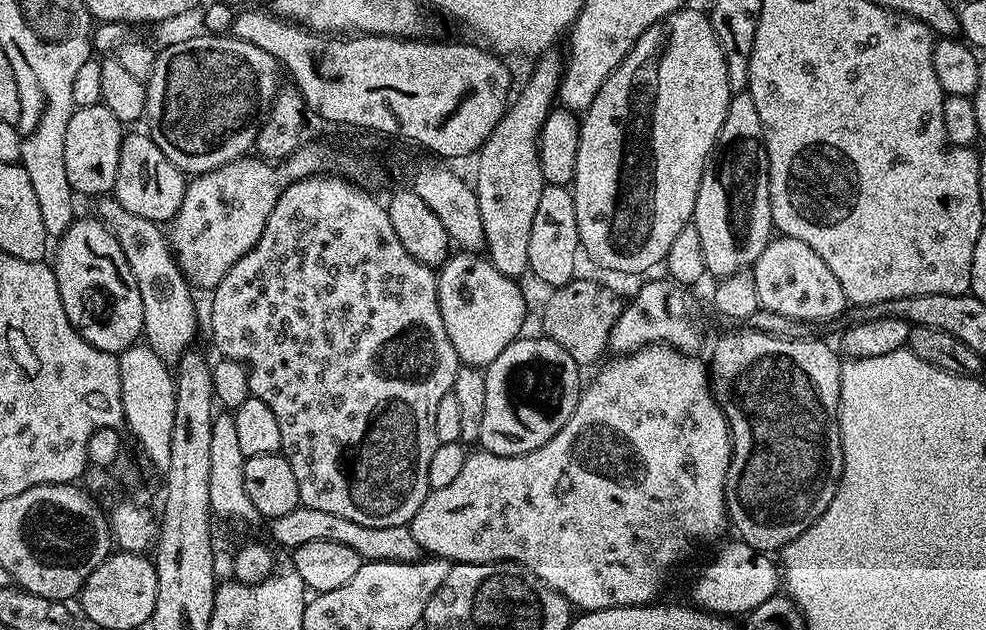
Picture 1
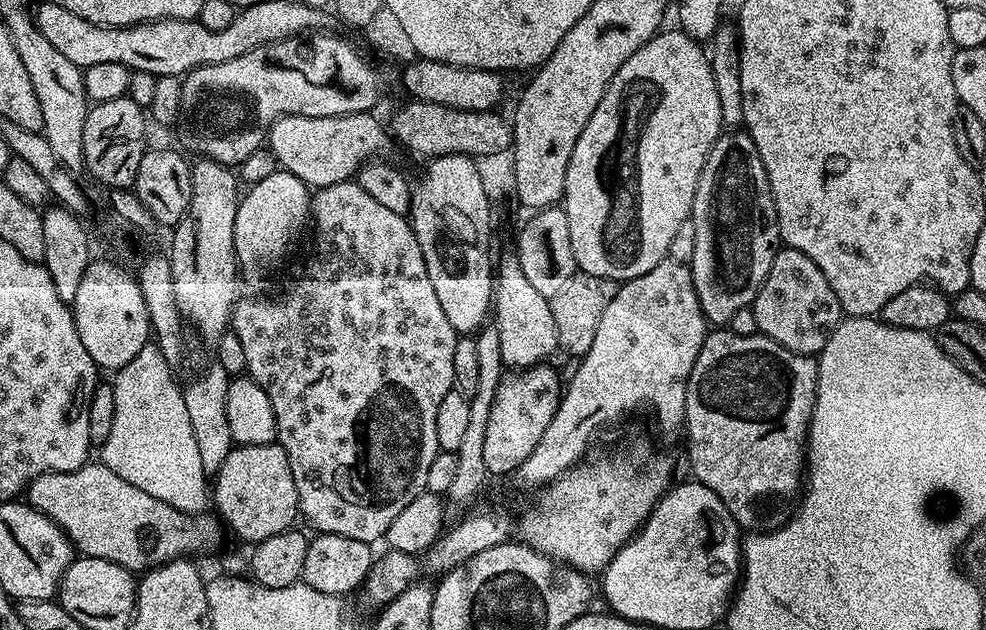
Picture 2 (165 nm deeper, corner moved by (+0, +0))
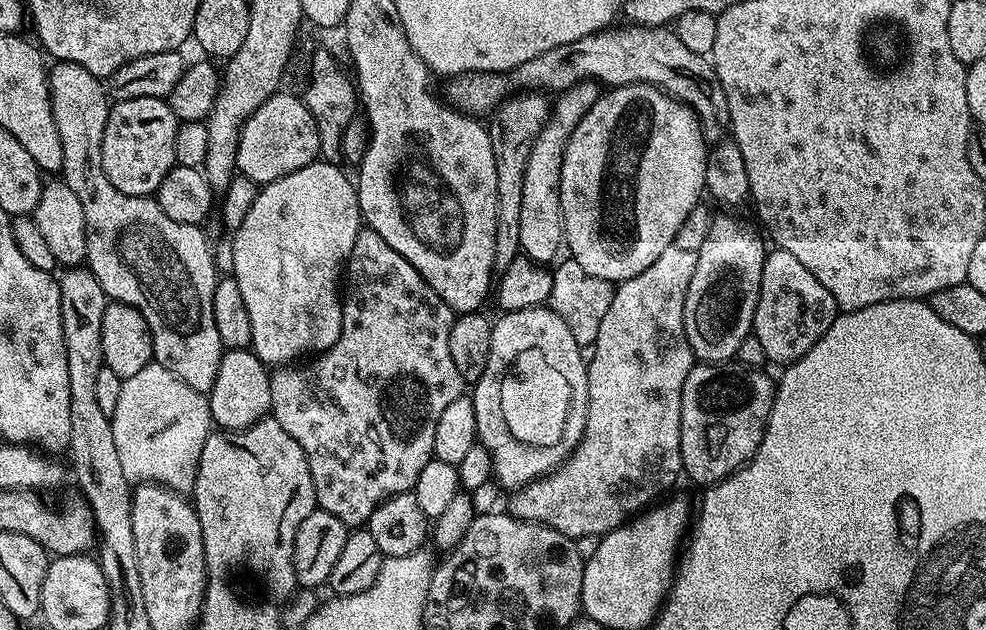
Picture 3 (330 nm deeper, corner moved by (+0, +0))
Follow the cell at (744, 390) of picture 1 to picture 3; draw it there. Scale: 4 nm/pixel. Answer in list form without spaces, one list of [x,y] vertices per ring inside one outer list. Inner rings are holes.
[[[696,362],[682,386],[680,463],[683,475],[703,486],[719,484],[745,467],[764,437],[777,385],[760,366]]]

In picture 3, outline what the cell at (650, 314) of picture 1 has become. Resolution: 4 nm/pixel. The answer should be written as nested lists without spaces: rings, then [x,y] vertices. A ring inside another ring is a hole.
[[[674,243],[662,250],[662,254],[658,254],[656,261],[650,262],[642,274],[615,285],[614,302],[610,302],[610,310],[606,310],[606,318],[602,318],[598,338],[587,361],[588,405],[584,432],[561,463],[547,474],[529,480],[519,490],[513,491],[516,493],[507,511],[517,520],[545,524],[573,538],[601,537],[647,509],[664,494],[659,492],[666,491],[675,482],[676,475],[681,475],[682,386],[694,363],[692,347],[684,329],[684,299],[690,278],[694,278],[695,265],[696,253],[678,250]]]

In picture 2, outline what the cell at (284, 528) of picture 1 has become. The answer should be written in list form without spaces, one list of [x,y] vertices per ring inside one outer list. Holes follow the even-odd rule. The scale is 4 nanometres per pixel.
[[[89,462],[78,470],[47,472],[34,478],[28,483],[26,502],[54,521],[67,534],[68,541],[80,556],[109,560],[122,565],[133,574],[143,574],[148,569],[157,568],[159,564],[171,560],[196,558],[199,552],[212,552],[226,537],[225,529],[215,515],[174,510],[174,506],[158,502],[158,498],[138,490],[138,486],[130,486],[126,478],[118,478],[118,474],[114,474],[114,470],[107,468],[103,462]]]

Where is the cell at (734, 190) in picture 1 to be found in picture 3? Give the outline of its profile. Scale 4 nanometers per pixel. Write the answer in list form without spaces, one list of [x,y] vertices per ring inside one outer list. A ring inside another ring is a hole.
[[[736,216],[711,217],[710,232],[702,250],[696,253],[694,278],[690,278],[684,299],[684,329],[697,361],[731,361],[752,332],[766,255],[765,237],[757,232]]]

